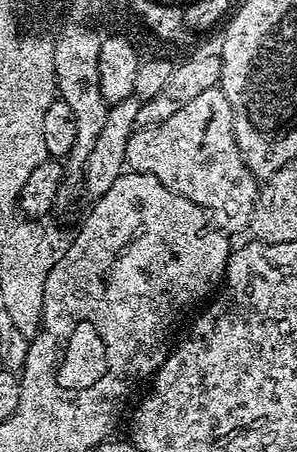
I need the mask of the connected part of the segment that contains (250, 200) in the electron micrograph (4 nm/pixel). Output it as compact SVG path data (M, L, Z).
M219 86L198 93L166 121L133 130L126 145L127 166L152 175L166 189L186 197L206 212L221 229L249 222L258 194L258 180L246 165L234 133L234 113Z

